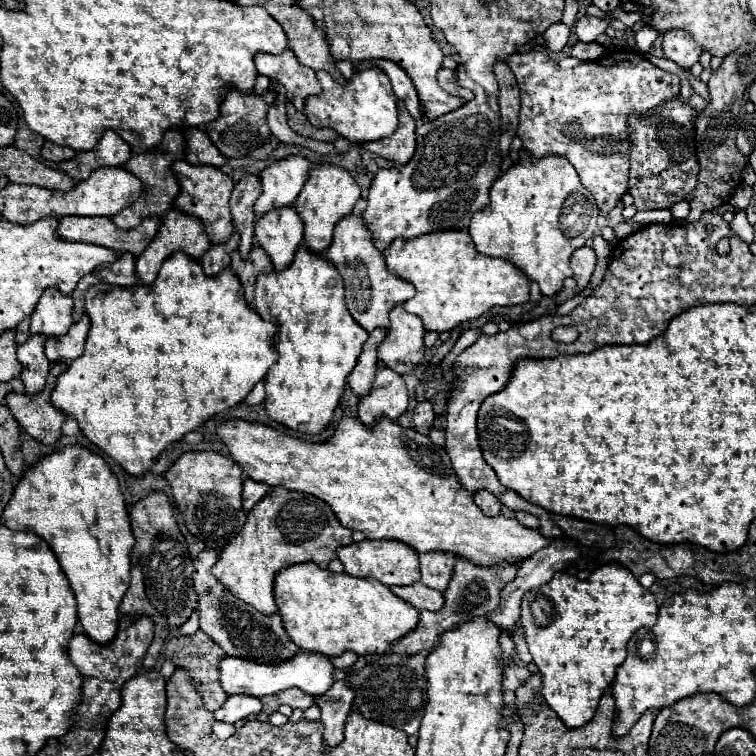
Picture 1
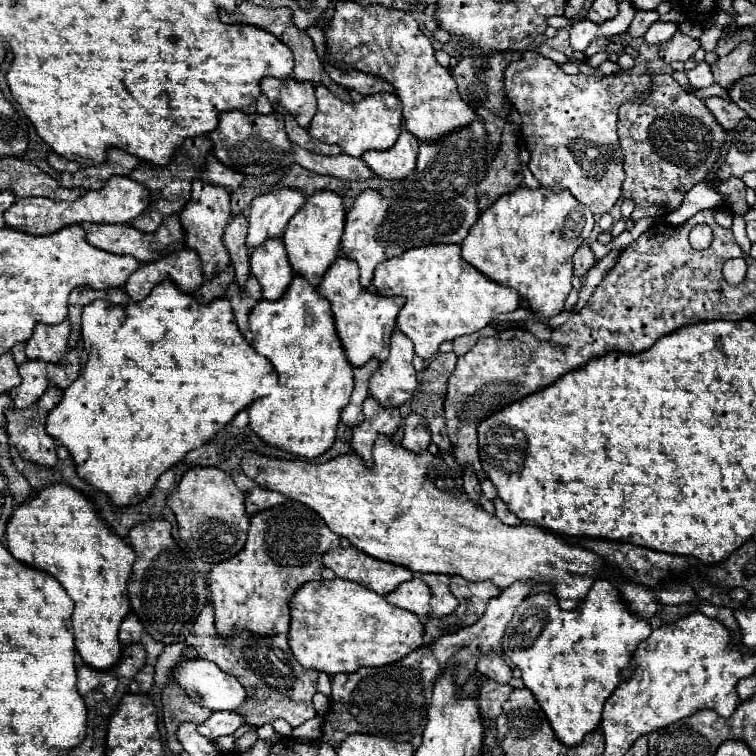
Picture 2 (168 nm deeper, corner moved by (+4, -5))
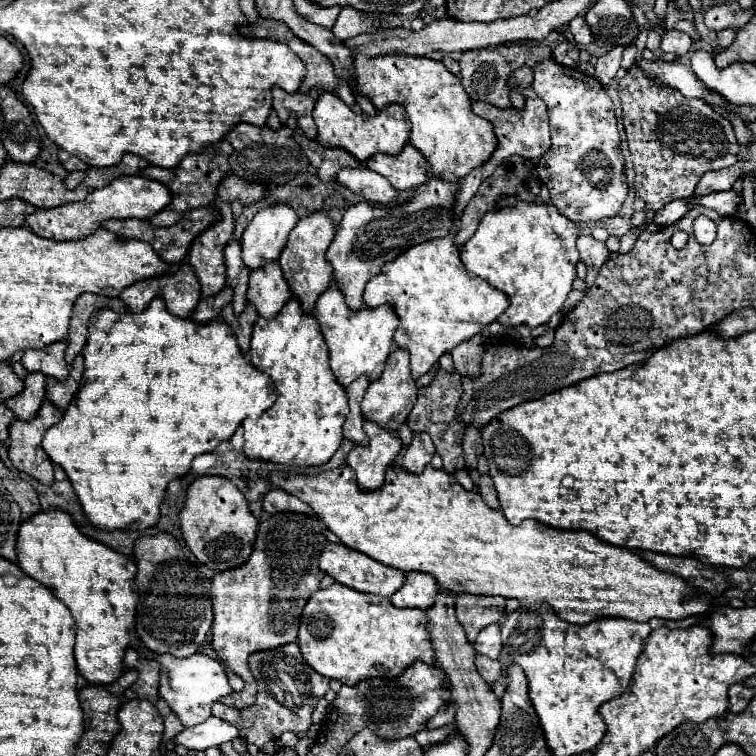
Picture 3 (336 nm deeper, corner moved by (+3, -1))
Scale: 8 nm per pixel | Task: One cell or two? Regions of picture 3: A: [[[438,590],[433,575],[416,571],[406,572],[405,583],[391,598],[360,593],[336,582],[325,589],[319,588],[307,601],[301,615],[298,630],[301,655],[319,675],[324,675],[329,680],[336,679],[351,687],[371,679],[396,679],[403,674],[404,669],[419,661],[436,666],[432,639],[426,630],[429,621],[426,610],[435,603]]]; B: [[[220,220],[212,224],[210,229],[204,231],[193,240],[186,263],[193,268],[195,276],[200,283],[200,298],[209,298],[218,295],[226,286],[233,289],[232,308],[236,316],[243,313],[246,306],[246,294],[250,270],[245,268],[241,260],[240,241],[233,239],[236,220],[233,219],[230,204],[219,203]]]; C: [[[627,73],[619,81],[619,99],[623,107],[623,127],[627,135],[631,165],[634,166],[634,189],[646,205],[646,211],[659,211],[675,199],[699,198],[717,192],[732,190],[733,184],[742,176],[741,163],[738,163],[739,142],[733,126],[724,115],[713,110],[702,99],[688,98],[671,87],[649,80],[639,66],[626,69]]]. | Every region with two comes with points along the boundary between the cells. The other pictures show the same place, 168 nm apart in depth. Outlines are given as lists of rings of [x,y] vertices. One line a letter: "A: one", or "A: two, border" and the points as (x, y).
A: two, border (390, 598), (389, 601), (394, 606), (401, 608), (413, 606), (425, 610)
B: two, border (233, 239), (223, 249), (226, 285)
C: two, border (737, 163), (722, 169), (707, 170), (698, 179), (692, 195)

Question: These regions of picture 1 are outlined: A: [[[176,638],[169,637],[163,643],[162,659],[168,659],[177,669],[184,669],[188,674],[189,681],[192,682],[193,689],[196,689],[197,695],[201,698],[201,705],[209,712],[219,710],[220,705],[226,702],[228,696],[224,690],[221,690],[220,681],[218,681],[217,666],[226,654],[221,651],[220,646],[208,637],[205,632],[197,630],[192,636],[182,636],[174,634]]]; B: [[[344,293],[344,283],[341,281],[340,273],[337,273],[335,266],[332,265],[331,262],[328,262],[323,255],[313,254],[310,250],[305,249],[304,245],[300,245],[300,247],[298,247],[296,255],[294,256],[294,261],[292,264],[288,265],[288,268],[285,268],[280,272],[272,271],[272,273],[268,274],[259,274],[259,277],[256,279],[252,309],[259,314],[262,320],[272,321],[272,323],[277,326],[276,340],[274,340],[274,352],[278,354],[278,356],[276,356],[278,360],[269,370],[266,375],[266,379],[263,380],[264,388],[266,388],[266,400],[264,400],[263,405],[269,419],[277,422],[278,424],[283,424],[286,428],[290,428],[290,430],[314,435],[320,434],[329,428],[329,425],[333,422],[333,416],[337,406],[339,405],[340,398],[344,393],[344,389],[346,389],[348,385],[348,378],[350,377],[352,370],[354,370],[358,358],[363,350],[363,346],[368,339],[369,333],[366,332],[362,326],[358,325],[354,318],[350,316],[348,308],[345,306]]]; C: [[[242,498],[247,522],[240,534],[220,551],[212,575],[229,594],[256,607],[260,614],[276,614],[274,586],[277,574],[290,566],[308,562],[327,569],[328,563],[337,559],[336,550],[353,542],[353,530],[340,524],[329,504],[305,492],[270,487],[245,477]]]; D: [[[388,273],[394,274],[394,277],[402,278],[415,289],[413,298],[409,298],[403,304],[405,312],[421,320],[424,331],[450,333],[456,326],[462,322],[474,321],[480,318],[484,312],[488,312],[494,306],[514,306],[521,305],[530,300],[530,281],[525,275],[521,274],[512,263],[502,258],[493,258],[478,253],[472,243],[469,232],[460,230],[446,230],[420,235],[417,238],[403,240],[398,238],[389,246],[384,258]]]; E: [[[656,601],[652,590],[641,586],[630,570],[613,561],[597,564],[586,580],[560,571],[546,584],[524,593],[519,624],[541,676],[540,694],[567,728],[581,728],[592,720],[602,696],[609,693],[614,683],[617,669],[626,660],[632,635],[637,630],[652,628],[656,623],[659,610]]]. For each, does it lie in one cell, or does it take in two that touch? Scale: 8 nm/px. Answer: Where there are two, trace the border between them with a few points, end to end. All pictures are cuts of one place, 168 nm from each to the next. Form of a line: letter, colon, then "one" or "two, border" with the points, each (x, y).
A: one
B: one
C: two, border (271, 487), (259, 500), (246, 512)
D: one
E: one

